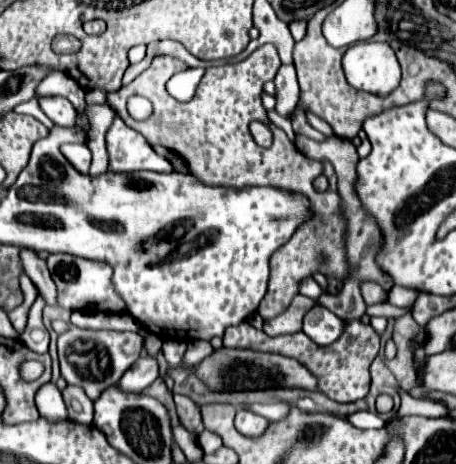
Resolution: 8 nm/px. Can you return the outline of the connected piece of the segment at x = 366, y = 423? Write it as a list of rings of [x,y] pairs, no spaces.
[[[355,412],[349,416],[351,424],[355,428],[361,428],[361,430],[371,430],[371,428],[383,428],[385,422],[377,416],[377,414],[371,414],[371,412]]]

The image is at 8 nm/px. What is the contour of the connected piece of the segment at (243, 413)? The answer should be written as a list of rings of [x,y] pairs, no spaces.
[[[239,410],[235,416],[235,428],[249,438],[257,438],[259,434],[263,434],[269,426],[269,420],[265,420],[263,416],[257,416],[249,410]]]

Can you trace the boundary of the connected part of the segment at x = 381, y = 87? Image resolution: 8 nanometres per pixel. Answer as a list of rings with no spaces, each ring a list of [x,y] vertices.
[[[361,42],[343,56],[345,78],[355,89],[378,96],[391,93],[401,80],[401,66],[391,46],[381,42]]]

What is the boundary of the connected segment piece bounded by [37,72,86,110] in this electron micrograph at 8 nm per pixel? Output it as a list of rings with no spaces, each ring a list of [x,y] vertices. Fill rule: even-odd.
[[[53,72],[49,74],[39,86],[37,94],[43,96],[63,96],[74,102],[77,110],[84,110],[86,107],[85,92],[83,88],[65,72]]]

